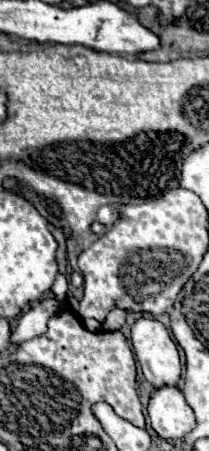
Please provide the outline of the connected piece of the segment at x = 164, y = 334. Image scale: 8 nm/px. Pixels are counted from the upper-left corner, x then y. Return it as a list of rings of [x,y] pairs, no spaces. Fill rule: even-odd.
[[[142,317],[132,327],[132,347],[142,367],[146,381],[160,389],[160,385],[178,385],[180,357],[168,329],[150,317]]]

